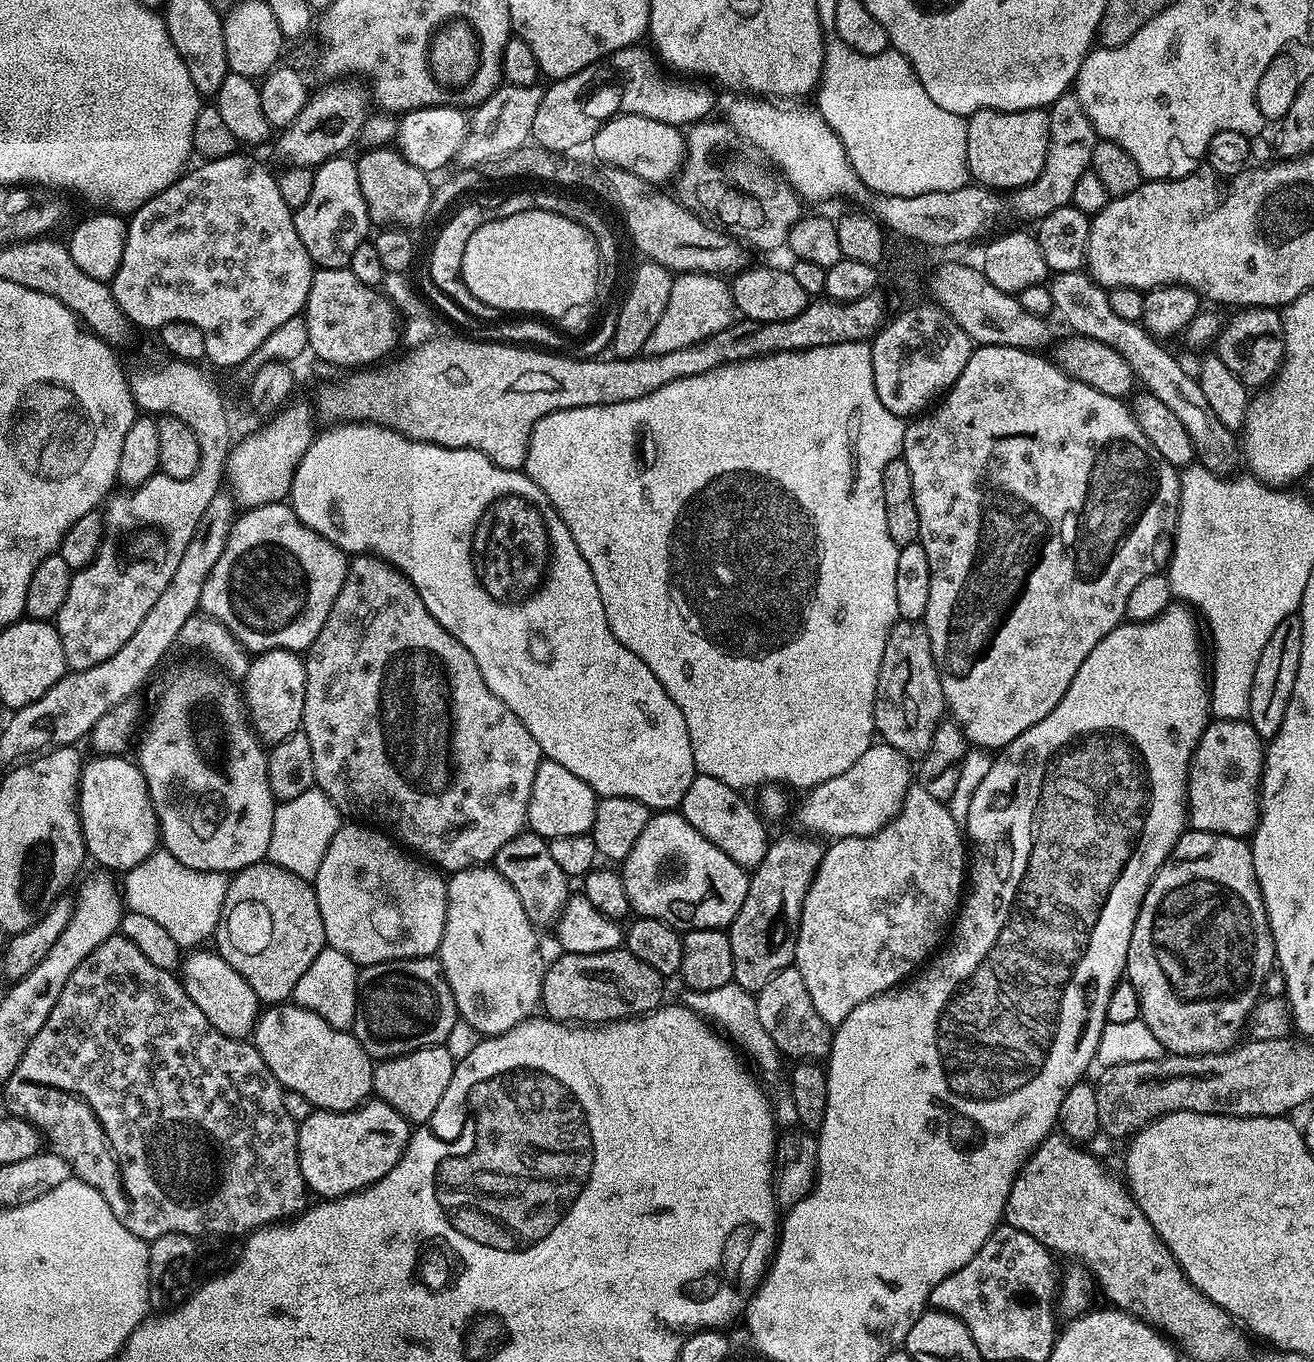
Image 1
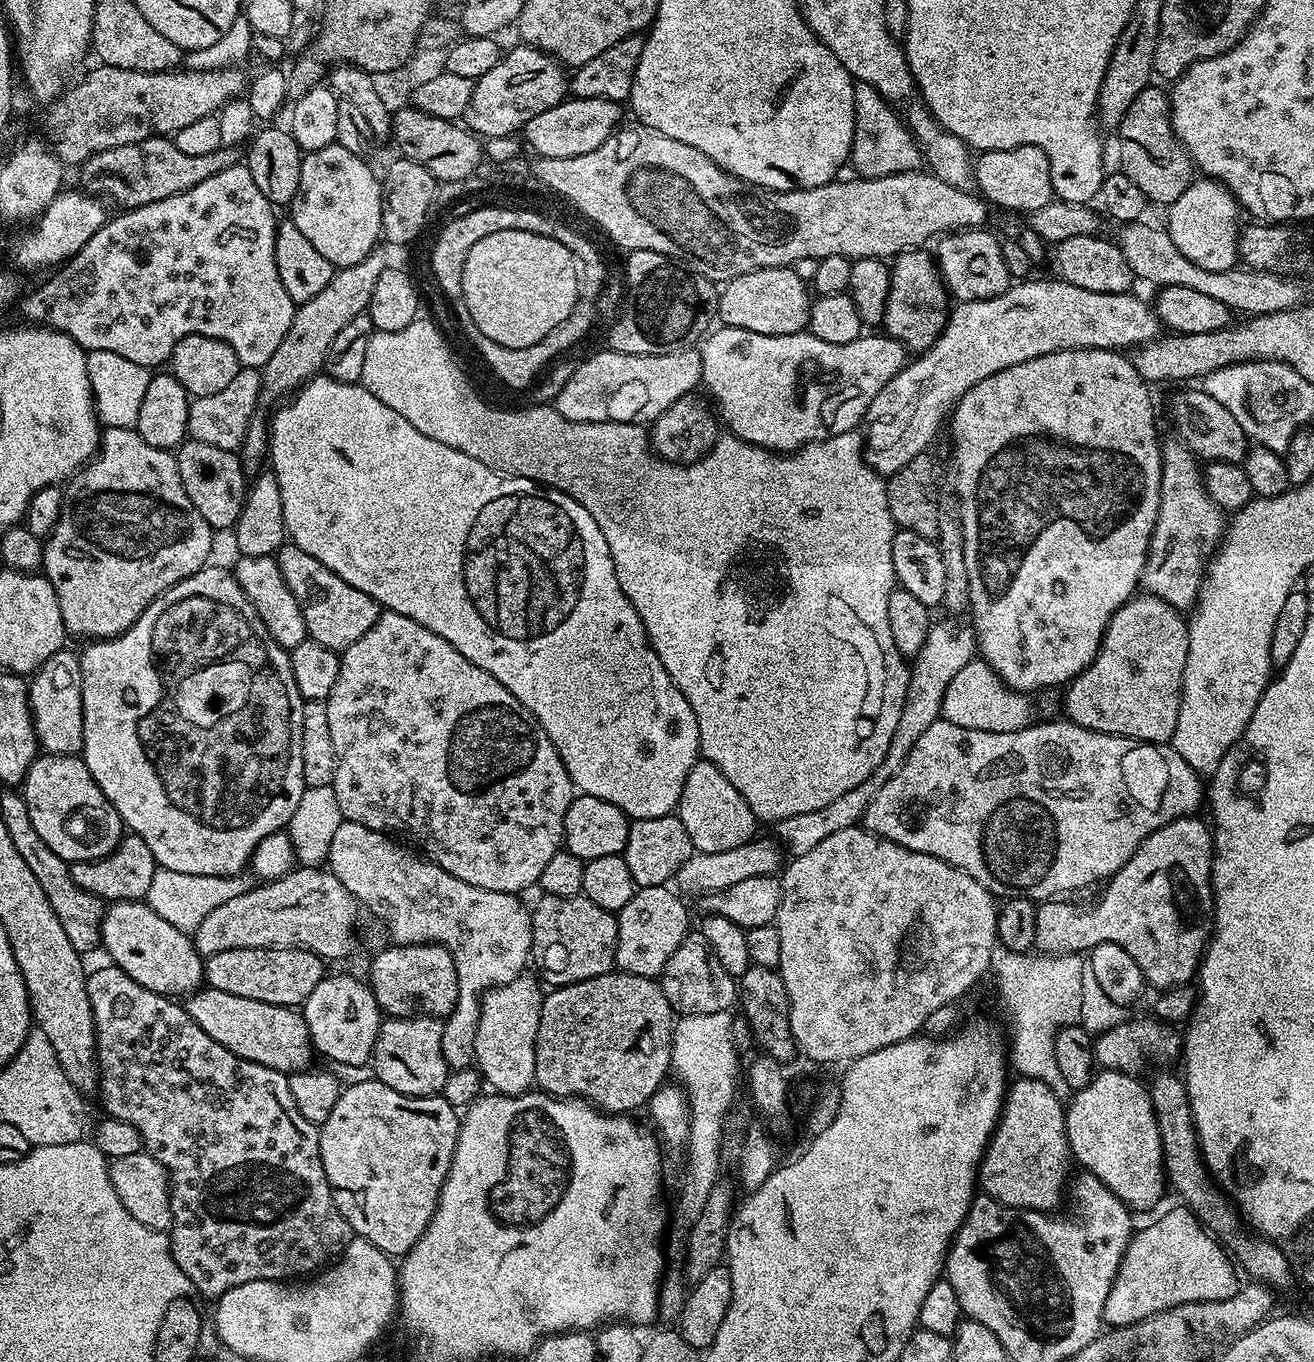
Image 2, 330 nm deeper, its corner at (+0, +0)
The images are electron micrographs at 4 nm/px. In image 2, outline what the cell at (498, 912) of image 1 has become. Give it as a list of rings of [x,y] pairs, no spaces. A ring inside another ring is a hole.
[[[521,974],[518,979],[511,980],[508,984],[488,989],[481,997],[478,1034],[475,1035],[474,1040],[474,1064],[483,1081],[487,1085],[489,1083],[493,1087],[491,1089],[499,1095],[518,1096],[526,1092],[536,1079],[537,1032],[538,1022],[541,1021],[541,1002],[544,994],[538,988],[537,979],[527,976]]]

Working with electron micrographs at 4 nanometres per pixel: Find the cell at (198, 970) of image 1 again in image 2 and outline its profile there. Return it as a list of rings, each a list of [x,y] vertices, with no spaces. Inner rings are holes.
[[[118,900],[104,909],[100,927],[100,944],[108,951],[113,965],[121,968],[134,982],[154,990],[159,996],[184,998],[205,983],[204,961],[193,937],[158,918],[144,900]]]

